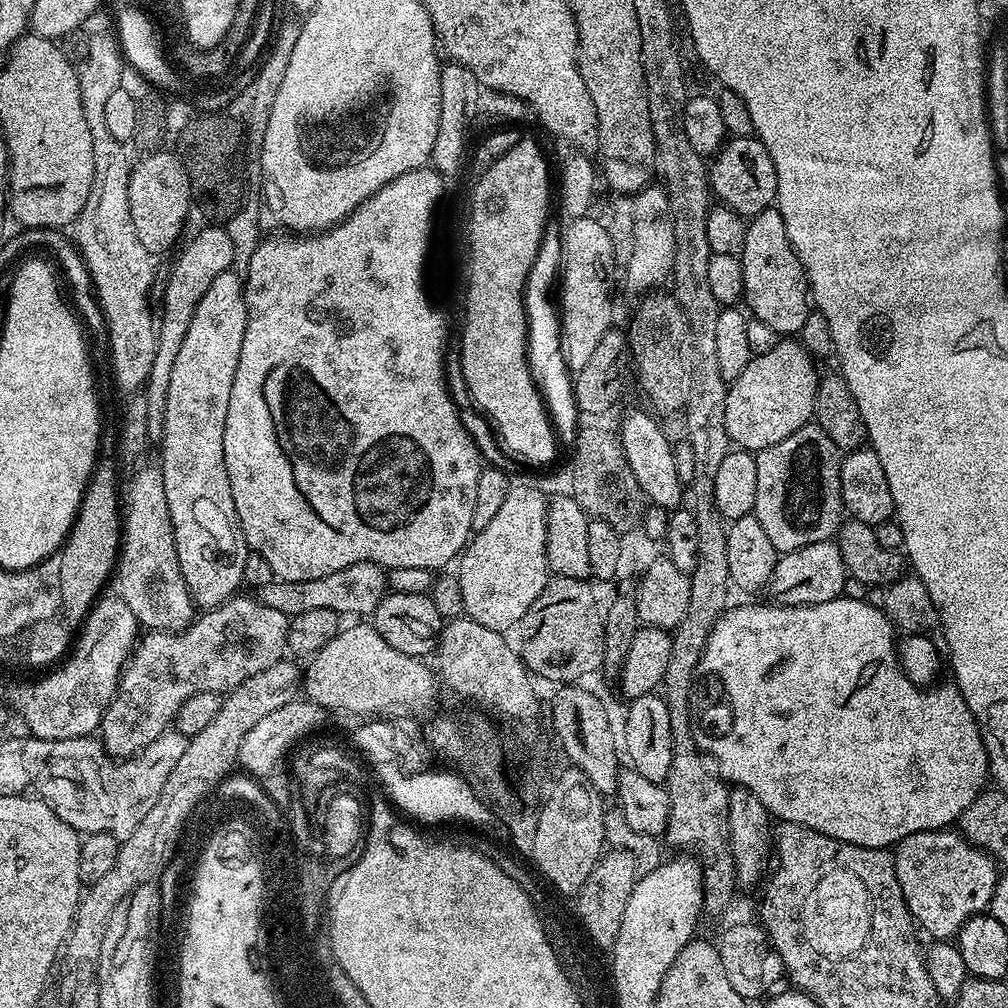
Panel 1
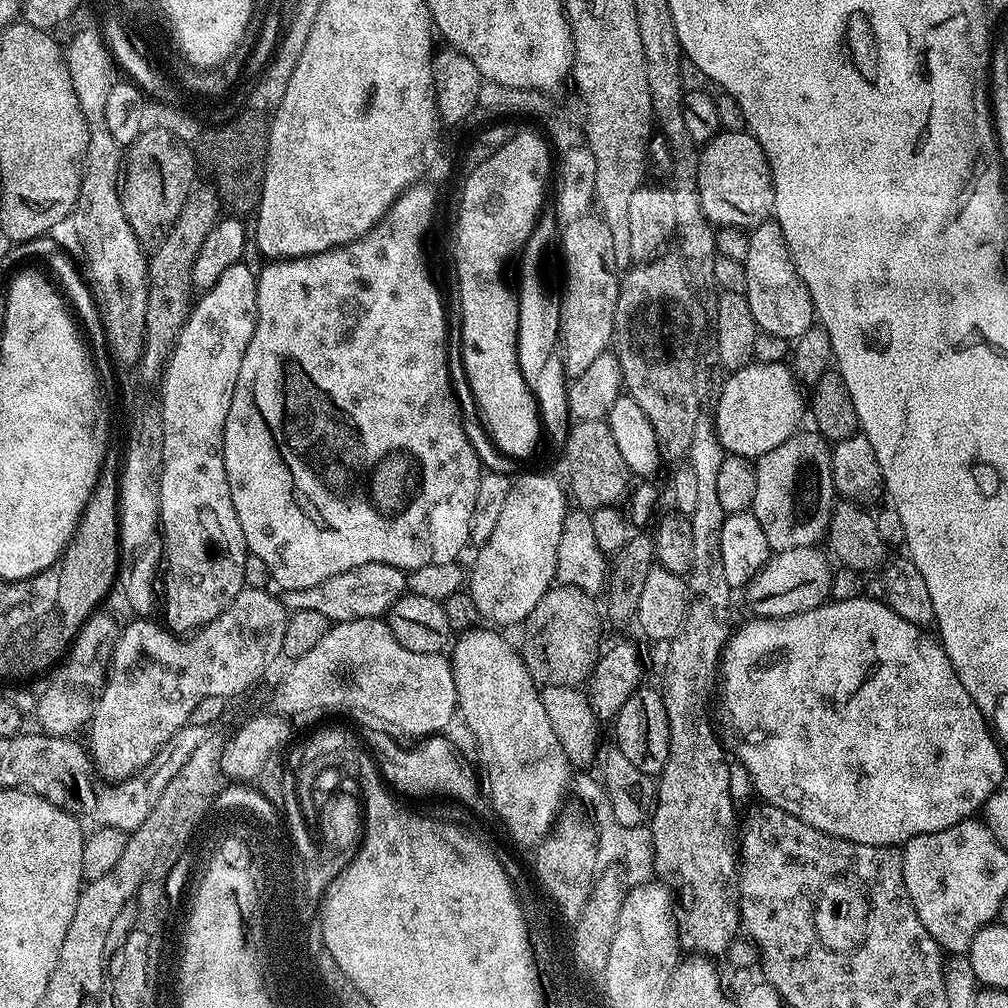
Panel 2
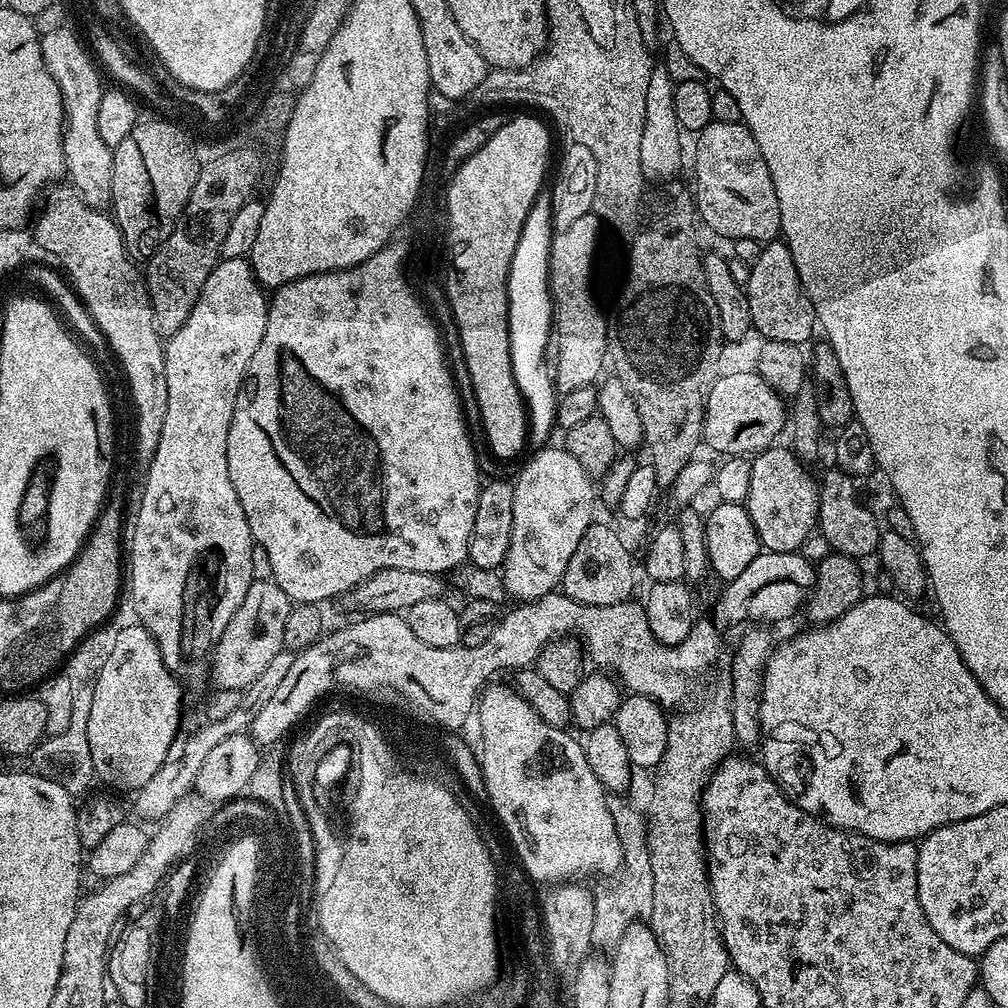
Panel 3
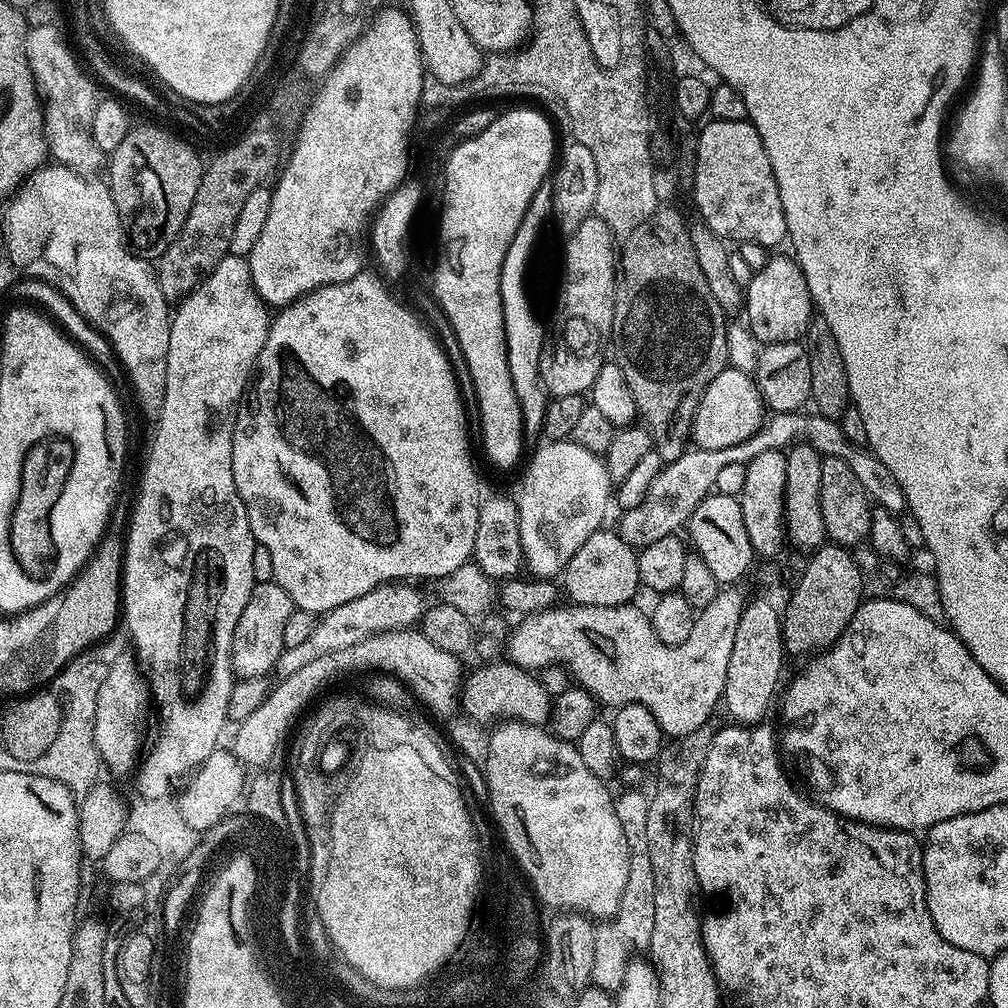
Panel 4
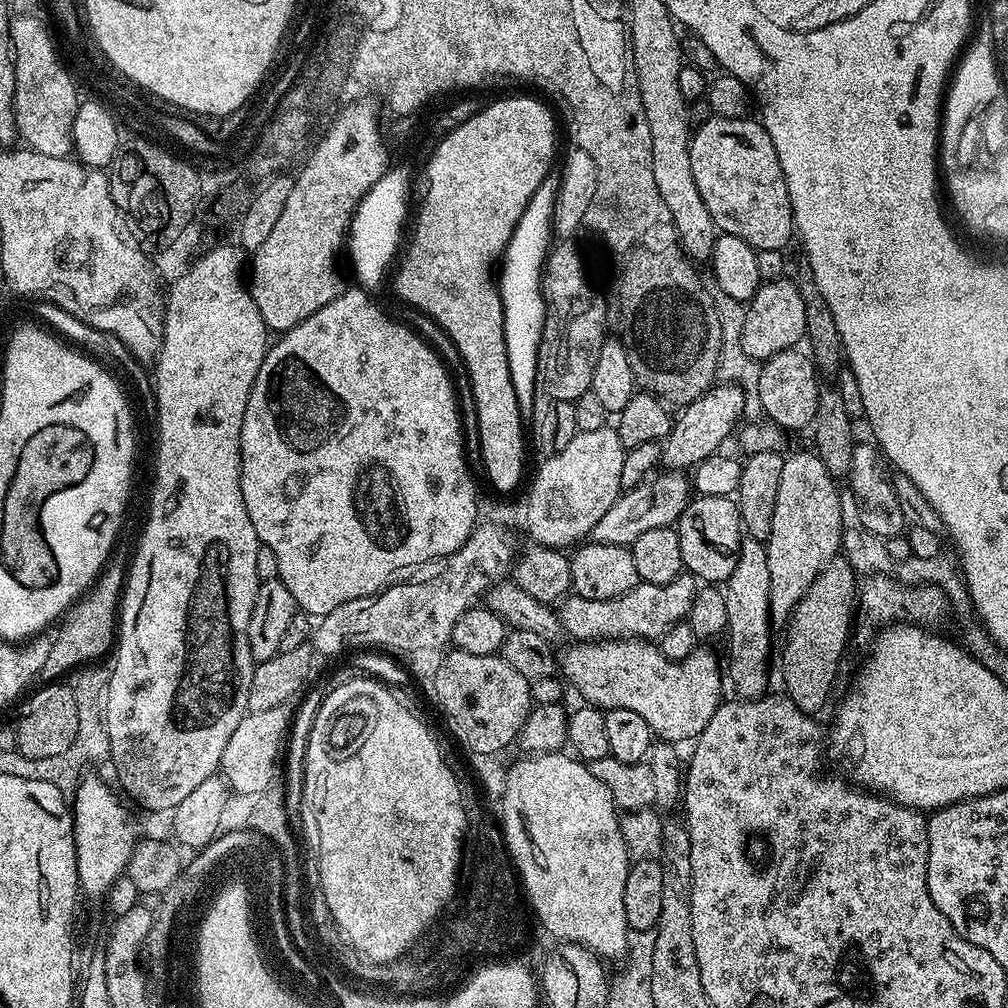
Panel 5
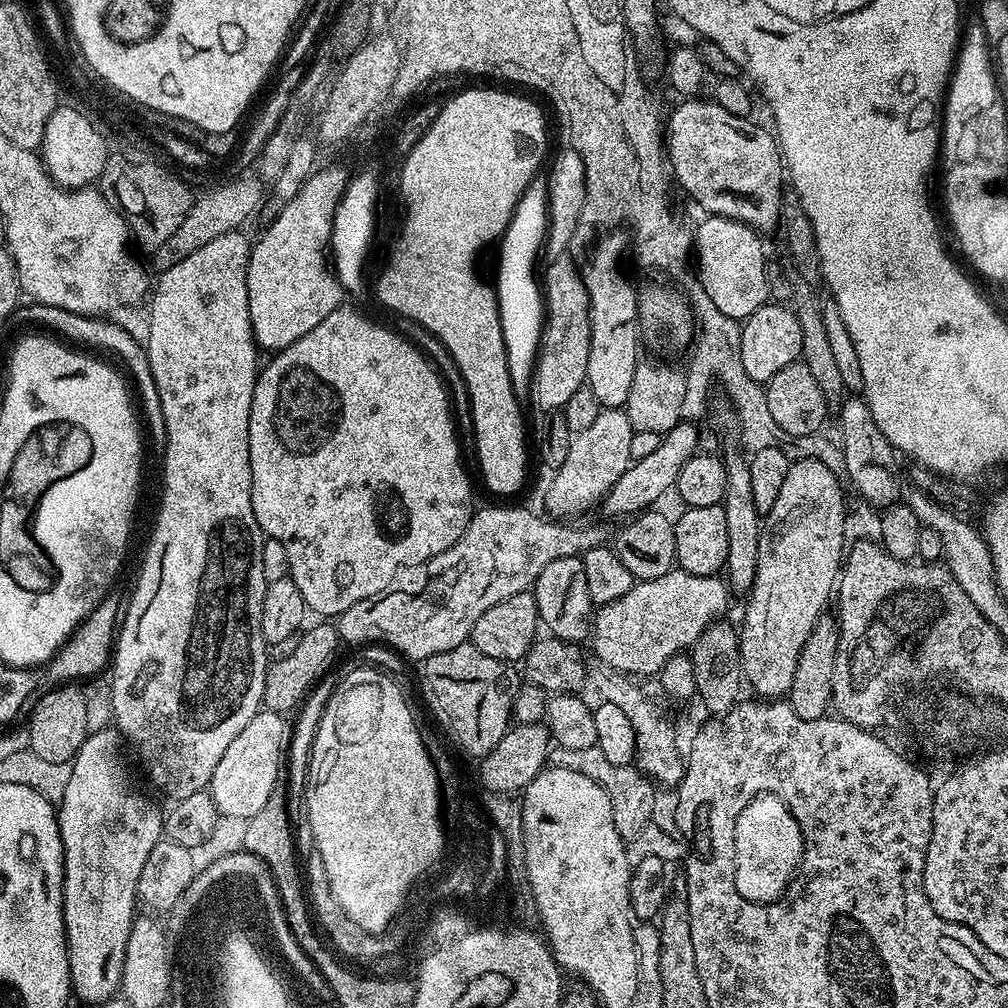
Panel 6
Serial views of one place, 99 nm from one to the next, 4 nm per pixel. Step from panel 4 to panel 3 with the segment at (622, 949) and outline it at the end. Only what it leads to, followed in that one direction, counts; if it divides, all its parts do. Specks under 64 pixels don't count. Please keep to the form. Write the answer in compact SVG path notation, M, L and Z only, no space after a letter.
M612 794L608 796L608 809L614 818L614 826L618 830L618 838L622 842L622 858L620 871L611 881L612 889L595 897L596 913L594 914L594 934L592 943L597 949L615 949L622 934L632 924L651 917L654 906L654 870L650 870L650 850L646 835L646 816L624 800L623 795Z

